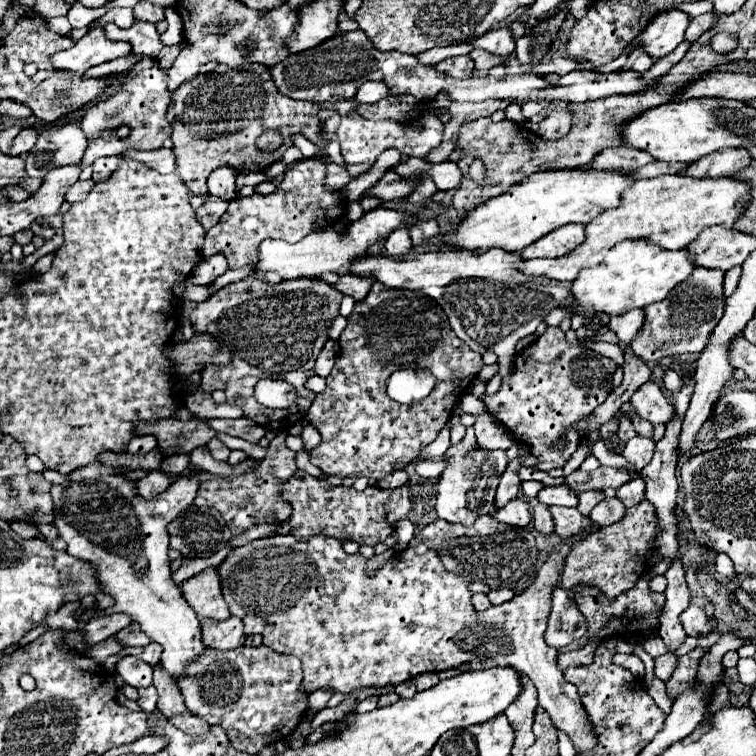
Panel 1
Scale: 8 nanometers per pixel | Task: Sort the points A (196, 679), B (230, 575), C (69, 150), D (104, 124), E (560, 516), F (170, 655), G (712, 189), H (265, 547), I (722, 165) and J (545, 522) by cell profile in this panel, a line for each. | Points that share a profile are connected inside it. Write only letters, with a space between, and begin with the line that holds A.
A
B H
C
D
E
F
G
I
J

